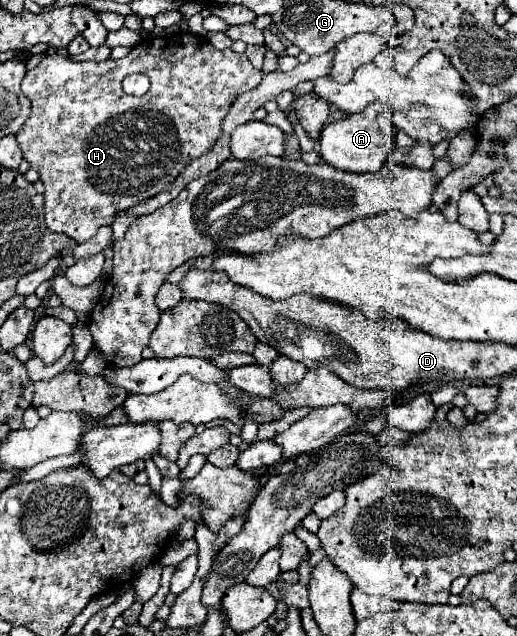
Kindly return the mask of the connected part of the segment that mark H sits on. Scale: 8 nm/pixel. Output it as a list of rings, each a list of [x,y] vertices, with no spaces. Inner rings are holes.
[[[173,32],[173,34],[165,34],[165,36],[151,36],[145,38],[141,44],[133,46],[133,50],[121,58],[121,60],[105,60],[105,62],[69,62],[69,56],[47,56],[43,58],[31,72],[25,74],[23,82],[21,82],[21,90],[23,94],[31,100],[31,114],[25,120],[25,124],[21,126],[21,130],[17,132],[17,144],[23,152],[23,158],[29,162],[29,166],[33,170],[39,172],[41,182],[45,184],[45,222],[47,228],[51,232],[63,232],[69,238],[77,240],[77,242],[87,242],[91,236],[95,236],[95,232],[101,226],[111,226],[113,218],[117,218],[119,212],[133,208],[153,196],[157,196],[159,192],[165,190],[165,186],[173,184],[175,178],[181,174],[181,170],[193,160],[199,158],[201,154],[207,154],[213,146],[215,140],[221,134],[221,122],[229,112],[231,100],[237,98],[241,92],[249,92],[253,88],[259,86],[263,78],[263,70],[257,70],[249,58],[245,54],[237,54],[233,50],[215,50],[207,38],[203,36],[195,36],[195,34],[187,34],[187,32]],[[131,72],[139,72],[145,74],[151,80],[151,88],[147,90],[147,94],[135,98],[135,96],[127,96],[123,90],[123,80],[125,76],[129,76]]]

